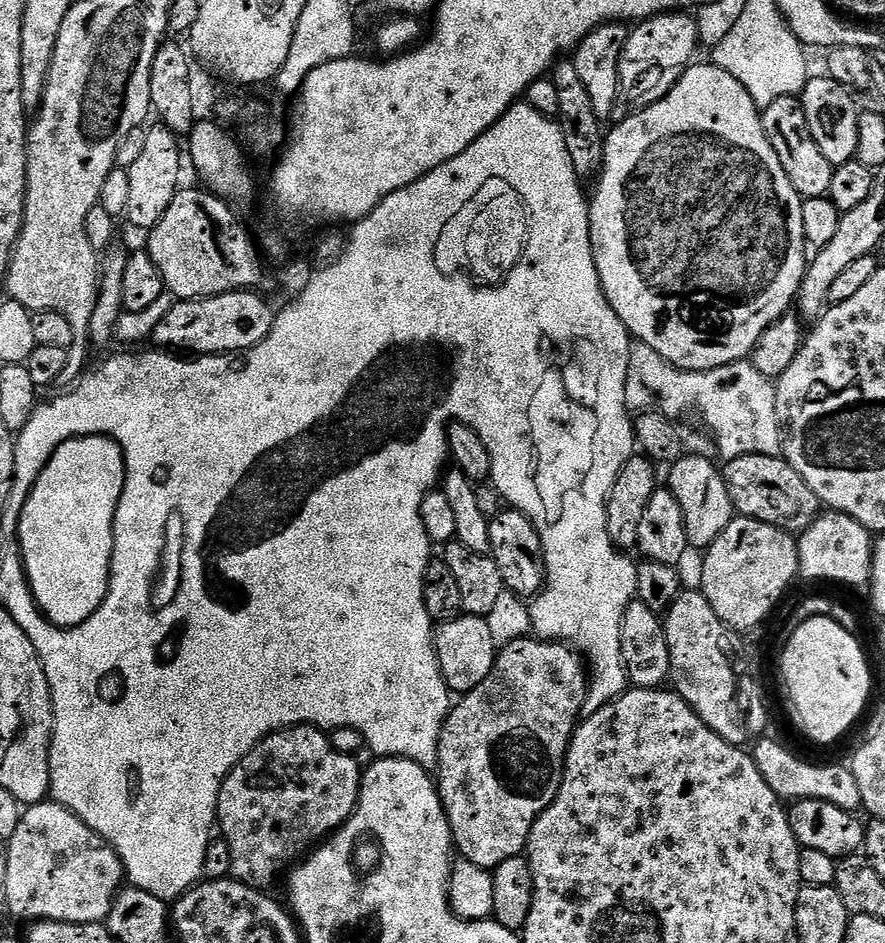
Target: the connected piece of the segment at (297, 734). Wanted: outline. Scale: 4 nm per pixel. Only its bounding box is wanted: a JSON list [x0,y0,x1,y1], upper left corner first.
[216,722,362,886]

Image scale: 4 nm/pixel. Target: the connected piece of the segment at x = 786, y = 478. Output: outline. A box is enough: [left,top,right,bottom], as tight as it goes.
[722,452,817,522]

